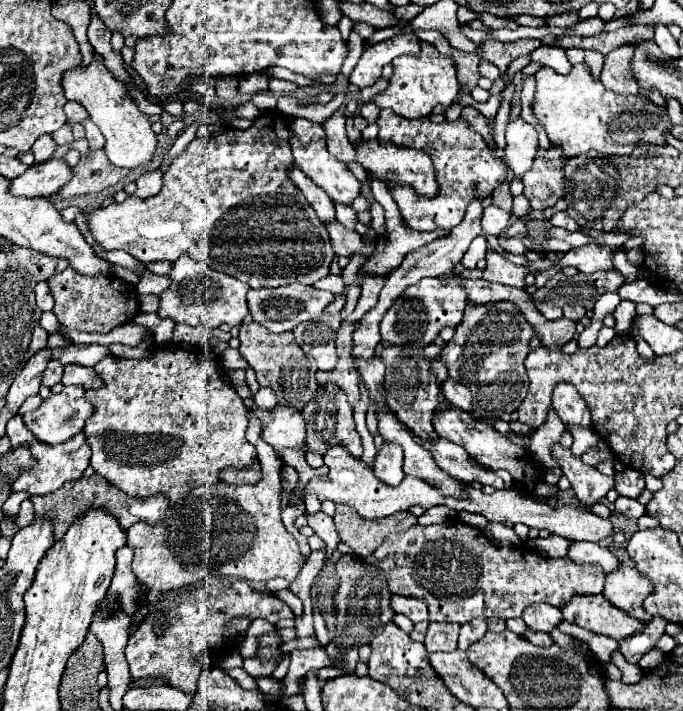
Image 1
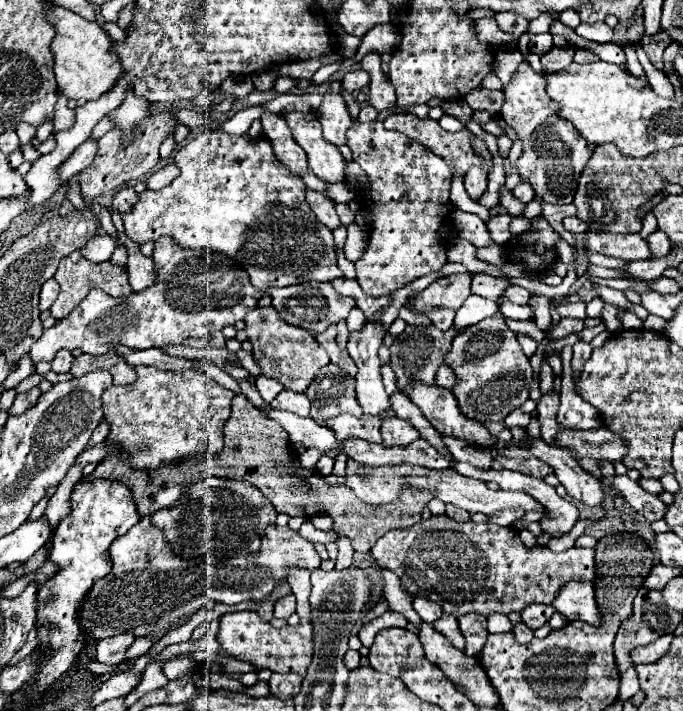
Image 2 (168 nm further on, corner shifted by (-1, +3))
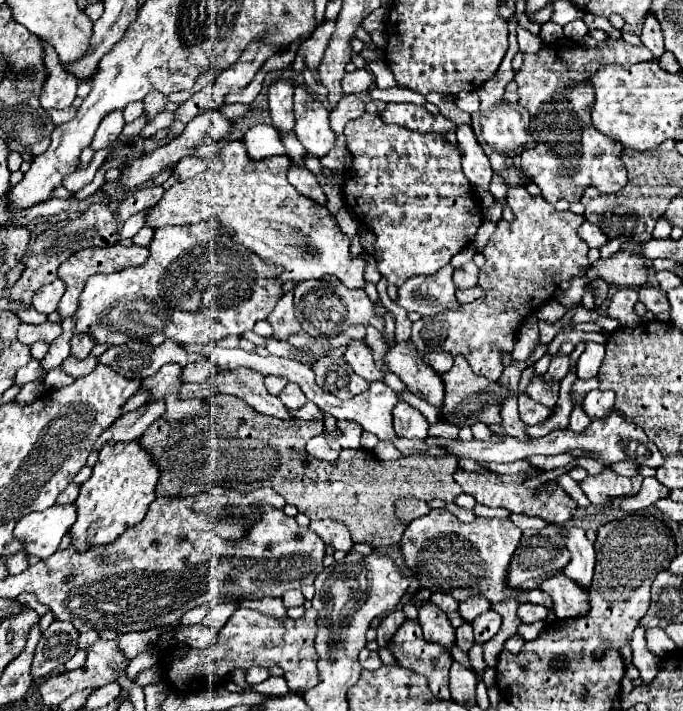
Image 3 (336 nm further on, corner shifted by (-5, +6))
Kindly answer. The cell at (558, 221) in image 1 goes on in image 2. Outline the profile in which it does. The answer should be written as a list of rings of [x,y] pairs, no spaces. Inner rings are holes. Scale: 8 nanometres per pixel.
[[[572,216],[572,218],[564,218],[562,224],[564,224],[564,228],[566,228],[568,232],[576,232],[576,234],[588,230],[588,226],[586,226],[582,220],[578,220],[576,216]]]

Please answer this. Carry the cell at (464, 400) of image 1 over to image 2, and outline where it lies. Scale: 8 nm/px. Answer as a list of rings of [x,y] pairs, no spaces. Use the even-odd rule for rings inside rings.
[[[442,364],[442,366],[440,366],[440,372],[436,374],[436,386],[446,388],[446,390],[452,390],[452,388],[456,386],[456,382],[458,382],[458,378],[456,378],[456,374],[452,372],[452,368],[448,368],[446,364]]]

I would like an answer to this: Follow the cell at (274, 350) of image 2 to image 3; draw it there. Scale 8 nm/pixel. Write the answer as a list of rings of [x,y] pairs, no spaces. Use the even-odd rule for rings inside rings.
[[[288,291],[276,305],[276,309],[270,313],[268,321],[274,329],[274,339],[278,341],[286,341],[286,337],[294,331],[300,331],[300,323],[294,317],[294,305],[292,305],[292,291]]]

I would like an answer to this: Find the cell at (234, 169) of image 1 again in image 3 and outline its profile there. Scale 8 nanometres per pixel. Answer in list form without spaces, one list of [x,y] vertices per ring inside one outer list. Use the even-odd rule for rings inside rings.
[[[228,141],[210,161],[208,169],[166,189],[164,197],[148,213],[146,225],[158,229],[220,217],[222,231],[234,231],[236,243],[284,267],[282,283],[334,275],[350,289],[364,289],[368,257],[364,253],[354,257],[350,253],[350,239],[340,231],[334,215],[288,183],[288,165],[290,159],[284,155],[252,161],[242,141]]]

